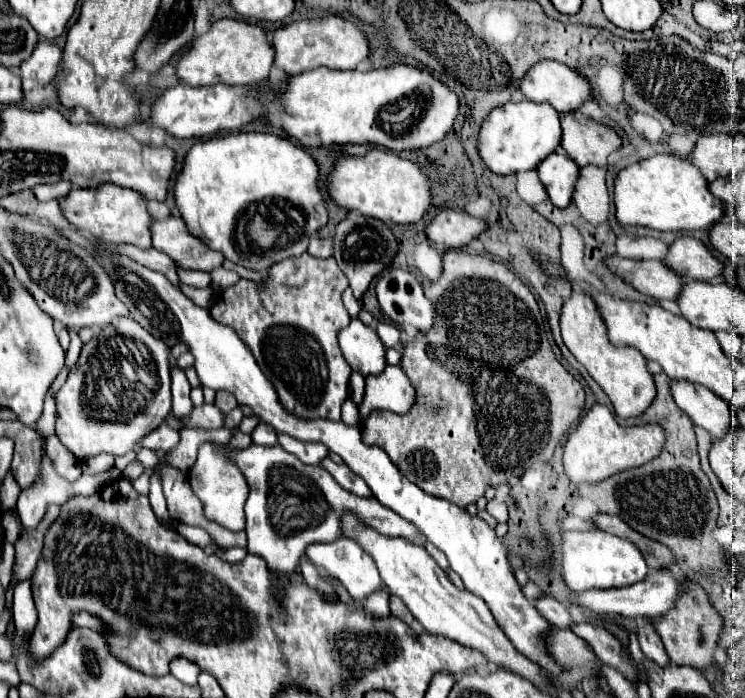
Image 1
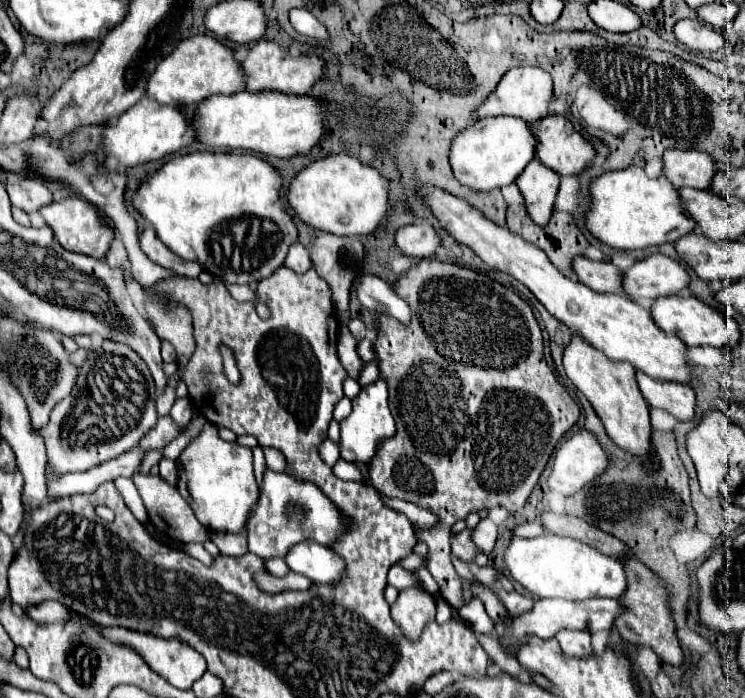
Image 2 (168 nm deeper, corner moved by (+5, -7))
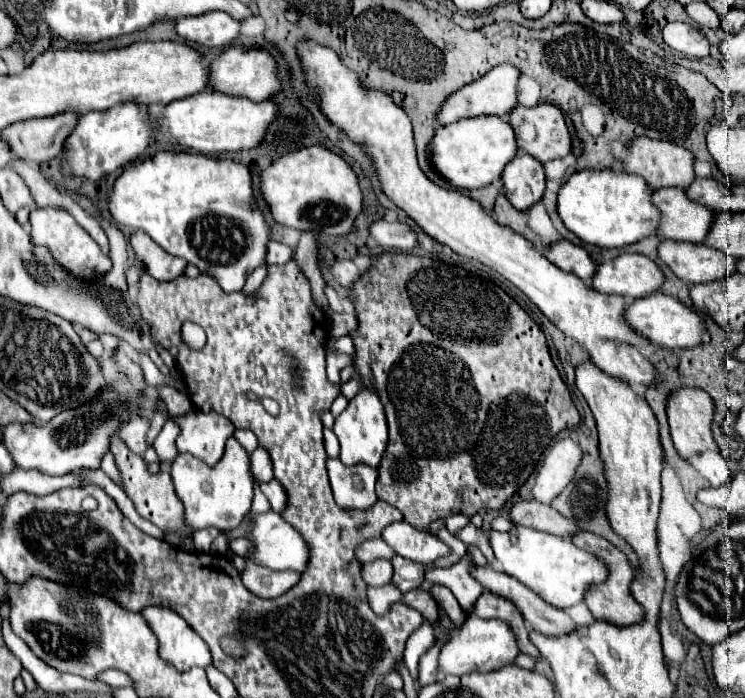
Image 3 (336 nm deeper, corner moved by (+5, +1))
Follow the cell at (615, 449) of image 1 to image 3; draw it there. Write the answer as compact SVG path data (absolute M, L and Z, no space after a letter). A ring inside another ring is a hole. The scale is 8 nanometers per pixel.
M567 436L555 442L543 458L543 464L537 472L533 486L535 500L549 504L557 494L561 494L561 490L573 480L573 474L581 464L581 458L583 450L575 436Z

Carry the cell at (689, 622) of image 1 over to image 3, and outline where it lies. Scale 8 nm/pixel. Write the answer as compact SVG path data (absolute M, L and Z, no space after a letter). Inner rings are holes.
M579 532L573 536L573 542L583 548L583 550L589 550L597 556L601 556L607 566L609 566L609 578L607 582L603 582L601 586L593 586L587 596L585 596L585 604L589 606L591 614L599 620L605 620L605 622L611 622L611 624L617 624L617 626L627 626L627 624L637 624L637 622L643 622L645 618L645 610L643 606L633 598L631 594L631 584L633 584L633 578L635 578L635 570L631 568L627 556L617 548L613 546L607 538L601 538L601 536L593 536L589 532Z

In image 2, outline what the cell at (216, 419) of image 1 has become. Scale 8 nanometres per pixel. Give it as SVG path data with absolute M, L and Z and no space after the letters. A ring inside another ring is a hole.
M163 416L157 420L157 424L139 440L139 446L149 452L149 450L161 450L165 448L173 438L177 438L177 426L169 422L169 416Z

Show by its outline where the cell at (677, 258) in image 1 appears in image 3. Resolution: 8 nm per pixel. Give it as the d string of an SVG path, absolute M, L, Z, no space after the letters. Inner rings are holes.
M621 254L599 264L593 276L593 288L603 294L619 294L631 300L661 290L663 270L643 254Z

